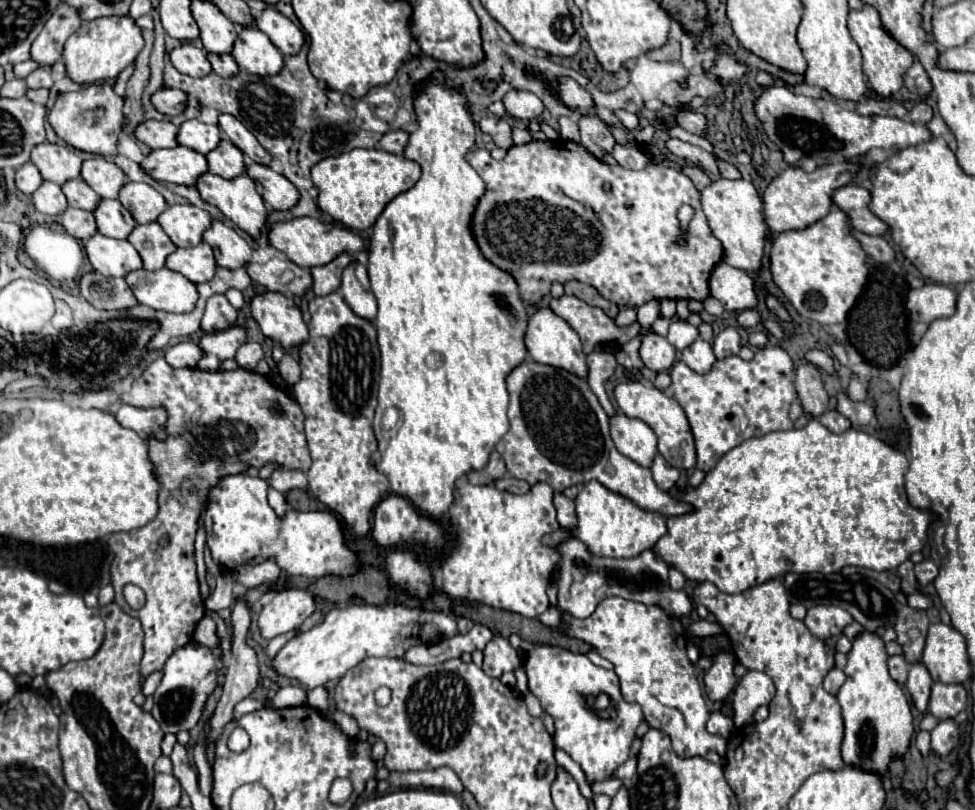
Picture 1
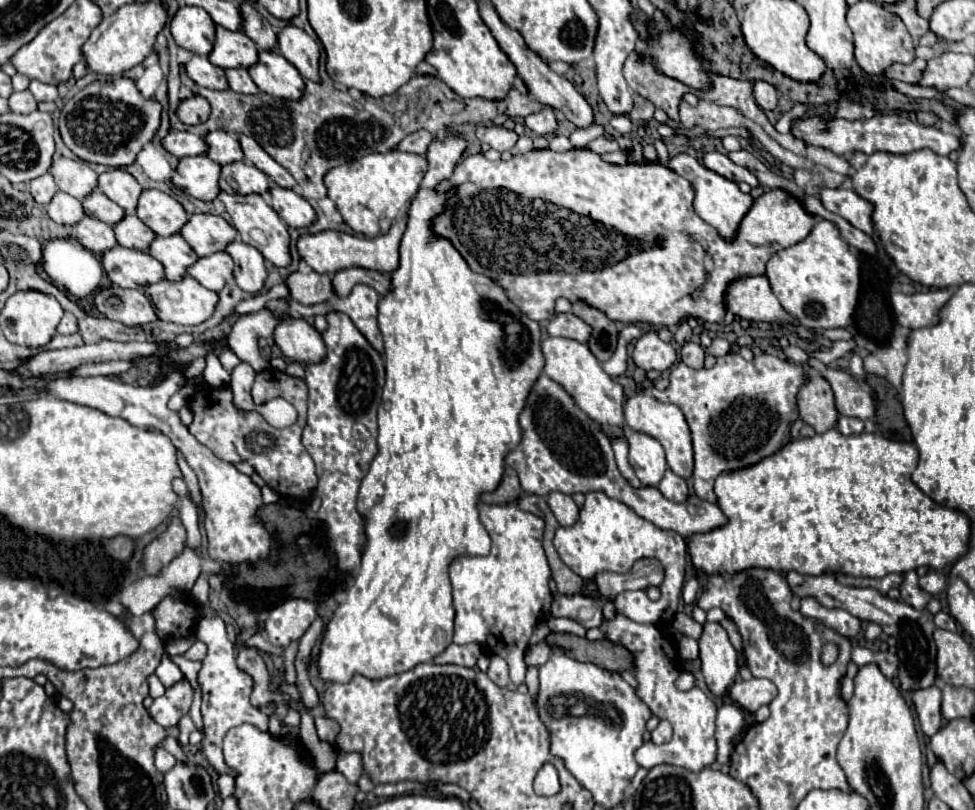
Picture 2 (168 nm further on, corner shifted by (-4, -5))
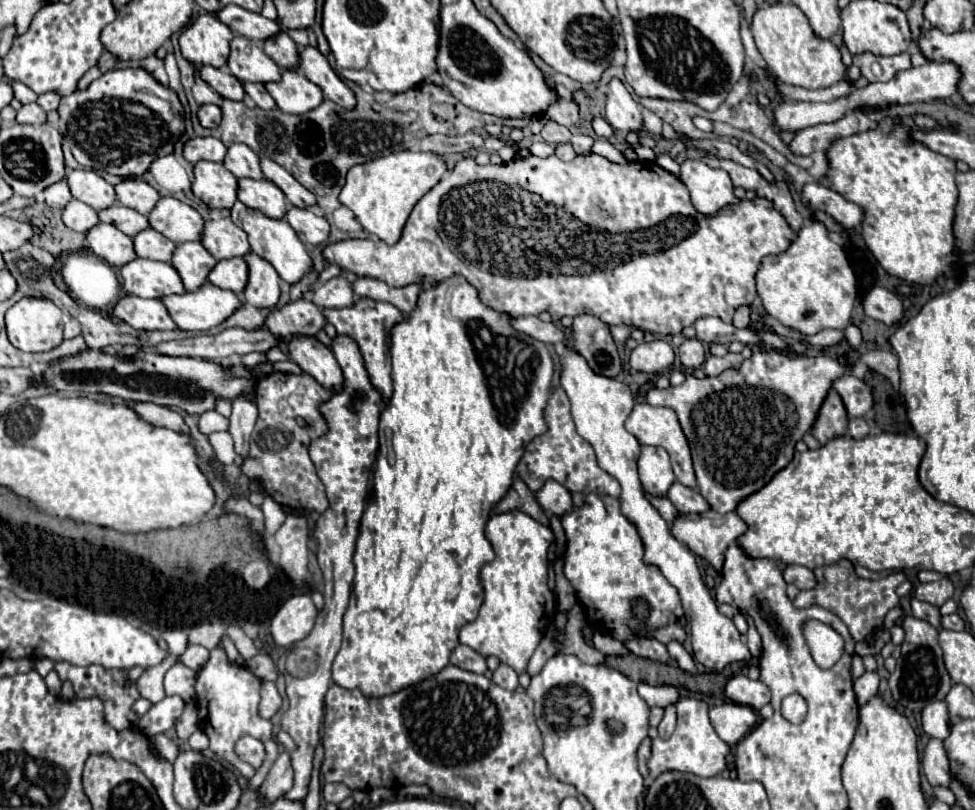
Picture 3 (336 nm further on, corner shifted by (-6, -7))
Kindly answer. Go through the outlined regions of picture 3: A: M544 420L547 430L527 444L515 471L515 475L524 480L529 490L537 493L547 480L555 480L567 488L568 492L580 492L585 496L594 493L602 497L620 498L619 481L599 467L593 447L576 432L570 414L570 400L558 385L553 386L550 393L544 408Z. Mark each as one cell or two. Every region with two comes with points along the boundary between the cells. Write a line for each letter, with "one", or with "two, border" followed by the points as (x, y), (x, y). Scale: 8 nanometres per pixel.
A: one

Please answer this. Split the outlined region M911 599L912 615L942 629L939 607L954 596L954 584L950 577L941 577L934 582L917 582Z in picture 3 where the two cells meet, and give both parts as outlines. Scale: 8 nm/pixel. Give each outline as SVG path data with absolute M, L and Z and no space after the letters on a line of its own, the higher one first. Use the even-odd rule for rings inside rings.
M941 577L934 582L917 582L913 588L913 597L917 600L941 607L947 600L954 596L954 584L950 577Z
M913 595L910 599L911 610L913 611L912 615L915 616L915 618L920 618L920 620L925 620L927 623L935 626L935 628L940 631L942 626L940 624L941 615L939 612L939 607L934 606L934 604L917 600L913 597Z

